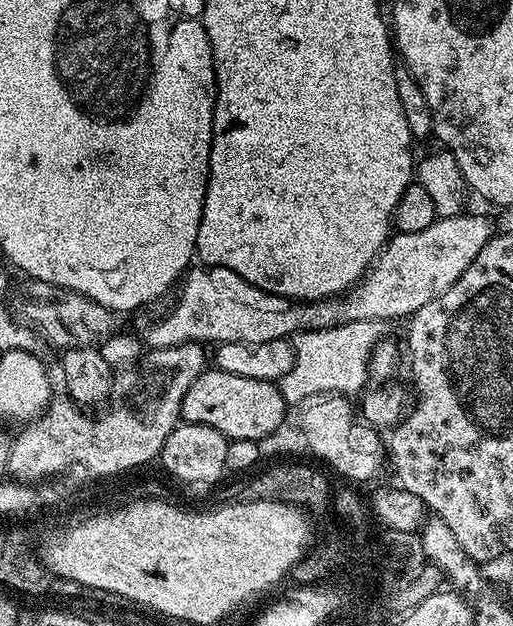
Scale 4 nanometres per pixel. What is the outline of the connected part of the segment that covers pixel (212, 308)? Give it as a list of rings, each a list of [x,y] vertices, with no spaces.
[[[464,211],[455,217],[438,216],[436,221],[431,223],[431,227],[426,227],[424,231],[414,233],[397,233],[390,236],[384,249],[377,254],[377,260],[369,266],[364,277],[353,286],[352,289],[335,297],[327,297],[324,301],[290,301],[287,297],[280,297],[274,293],[263,291],[247,279],[235,275],[235,271],[227,271],[227,267],[211,265],[208,267],[193,267],[184,274],[179,288],[176,290],[177,302],[173,305],[173,310],[166,317],[161,317],[149,330],[145,337],[148,343],[155,349],[166,349],[176,345],[186,345],[192,341],[198,343],[210,343],[215,341],[218,346],[227,343],[268,343],[271,340],[283,340],[291,338],[295,333],[302,330],[318,330],[335,328],[337,325],[351,323],[355,320],[377,320],[386,323],[393,323],[396,317],[408,319],[413,316],[419,307],[431,303],[471,263],[475,263],[475,255],[489,242],[495,235],[495,225],[492,220],[485,217],[476,217],[470,211]]]

